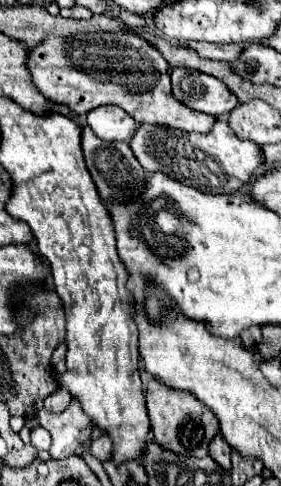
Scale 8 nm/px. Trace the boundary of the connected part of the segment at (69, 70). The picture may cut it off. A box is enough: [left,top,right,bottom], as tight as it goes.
[27,32,215,132]

